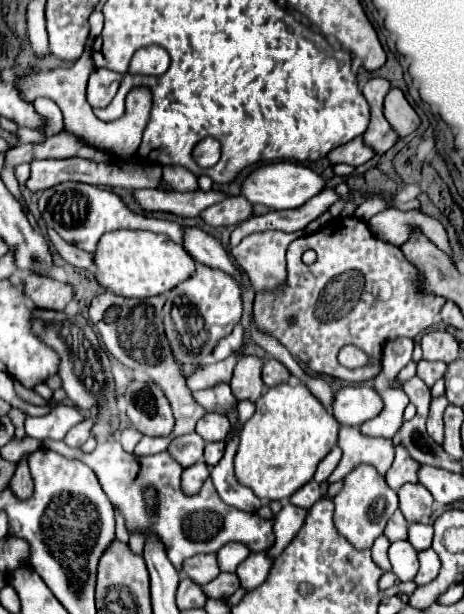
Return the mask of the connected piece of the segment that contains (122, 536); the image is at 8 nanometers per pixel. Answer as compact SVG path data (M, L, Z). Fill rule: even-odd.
M114 508L114 510L116 518L116 526L115 526L116 538L119 541L128 544L129 535L125 527L125 520L124 518L122 518L122 515L120 514L120 512L118 512L118 510L116 510L116 508Z

